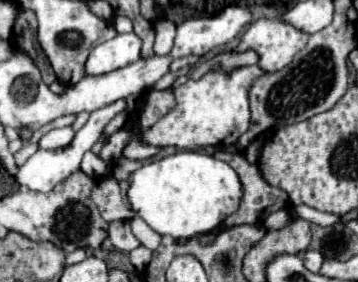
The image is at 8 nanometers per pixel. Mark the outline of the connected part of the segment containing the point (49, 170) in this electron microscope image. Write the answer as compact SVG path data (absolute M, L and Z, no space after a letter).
M116 100L114 104L104 106L104 108L96 110L96 112L92 112L92 114L90 114L90 120L76 132L74 140L72 140L66 148L52 150L52 152L50 152L50 150L38 150L36 154L32 154L32 156L20 166L20 170L18 170L18 174L16 174L16 180L18 180L22 186L26 186L26 188L30 188L30 190L34 190L34 192L48 192L48 190L52 190L56 184L64 182L68 176L72 176L74 172L80 170L80 162L82 162L84 152L88 152L88 150L94 146L94 142L100 138L104 126L106 126L116 114L120 114L124 108L126 108L126 102L124 102L124 100Z

